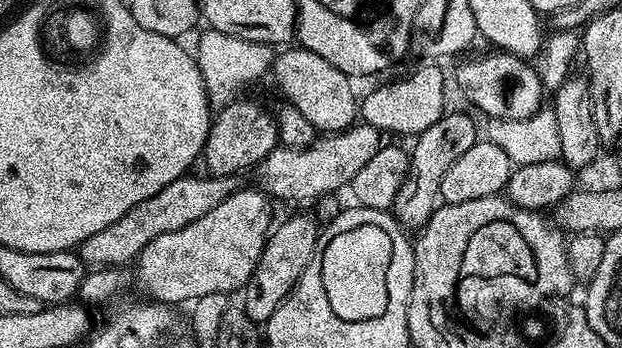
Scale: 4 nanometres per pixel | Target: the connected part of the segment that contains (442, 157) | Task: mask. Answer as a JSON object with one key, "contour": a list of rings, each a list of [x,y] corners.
{"contour":[[[443,114],[432,128],[428,128],[423,134],[413,139],[414,150],[409,151],[410,167],[406,173],[404,184],[396,196],[392,213],[403,227],[421,228],[432,217],[440,205],[438,193],[440,192],[440,180],[444,180],[444,172],[472,148],[472,144],[479,141],[480,130],[474,127],[474,122],[466,114]]]}

